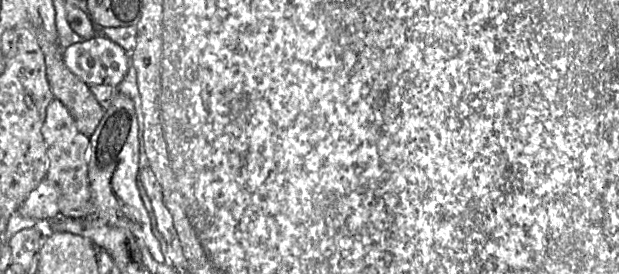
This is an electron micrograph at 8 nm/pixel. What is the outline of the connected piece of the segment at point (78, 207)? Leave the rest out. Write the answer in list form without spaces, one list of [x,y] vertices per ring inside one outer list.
[[[56,98],[47,107],[41,133],[49,157],[46,179],[55,182],[60,189],[58,200],[60,214],[64,217],[73,217],[75,219],[89,217],[92,212],[87,160],[89,138],[78,131],[70,112]]]

